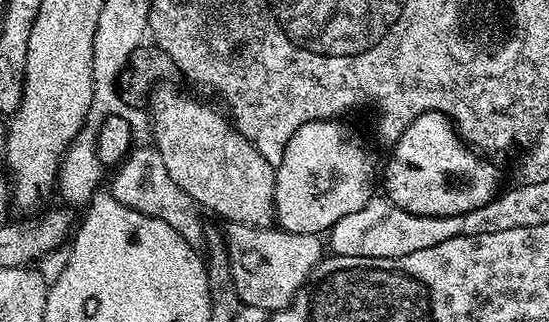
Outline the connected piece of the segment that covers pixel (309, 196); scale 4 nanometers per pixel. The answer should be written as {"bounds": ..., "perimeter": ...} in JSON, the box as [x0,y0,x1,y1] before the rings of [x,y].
{"bounds":[274,120,374,235],"perimeter":[[[342,120],[309,122],[288,140],[284,156],[274,172],[274,213],[281,229],[293,234],[325,235],[348,212],[360,212],[370,201],[374,190],[374,162],[370,154],[354,139]]]}

